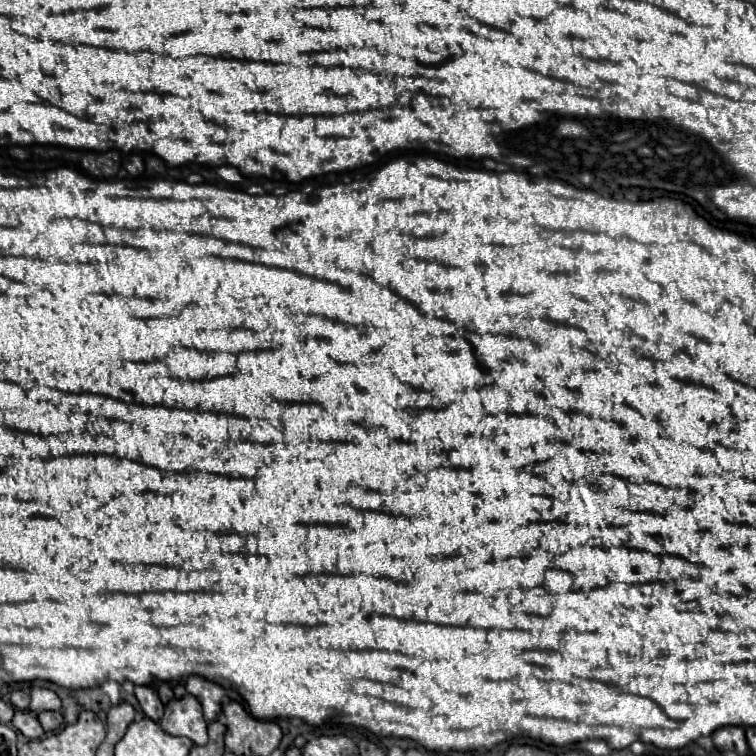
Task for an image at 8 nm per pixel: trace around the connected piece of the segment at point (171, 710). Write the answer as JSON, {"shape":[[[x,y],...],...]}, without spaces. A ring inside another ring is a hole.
{"shape":[[[186,693],[180,699],[174,697],[166,703],[166,711],[160,725],[166,733],[188,737],[196,745],[206,745],[208,741],[208,733],[206,733],[208,723],[202,715],[202,705],[190,693]]]}

